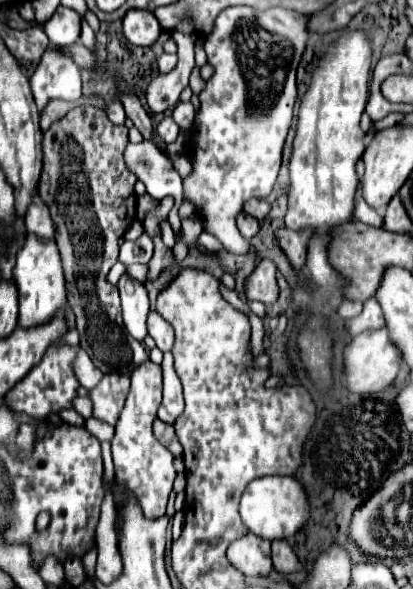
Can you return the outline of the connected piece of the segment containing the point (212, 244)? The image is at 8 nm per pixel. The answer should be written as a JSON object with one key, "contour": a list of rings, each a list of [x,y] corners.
{"contour":[[[202,231],[202,235],[200,235],[200,243],[208,249],[208,251],[212,251],[212,253],[220,253],[224,247],[220,247],[220,241],[214,237],[214,235],[208,235],[206,231]]]}

